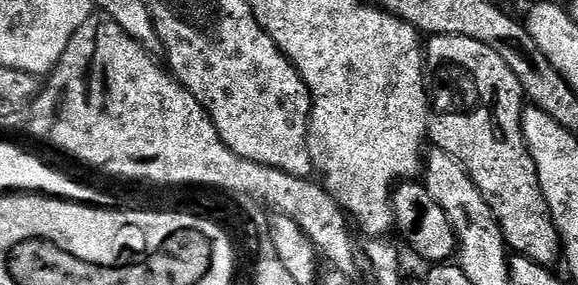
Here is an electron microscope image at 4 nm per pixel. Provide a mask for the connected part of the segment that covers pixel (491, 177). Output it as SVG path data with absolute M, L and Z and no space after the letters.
M432 35L424 43L424 81L428 84L428 139L437 150L448 153L464 165L468 177L480 189L484 201L492 209L500 225L502 235L506 238L507 248L515 255L523 255L542 267L553 268L562 255L562 239L558 236L548 201L540 189L540 177L536 173L536 161L528 153L528 145L522 133L522 109L524 96L522 86L508 69L504 57L472 37L455 35Z

